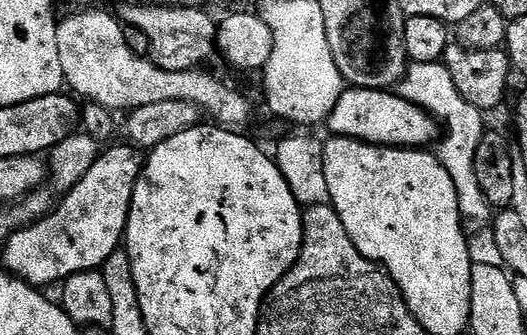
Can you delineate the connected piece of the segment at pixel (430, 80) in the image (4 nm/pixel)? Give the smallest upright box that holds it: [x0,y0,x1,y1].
[398,61,490,223]

